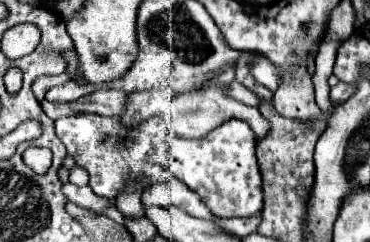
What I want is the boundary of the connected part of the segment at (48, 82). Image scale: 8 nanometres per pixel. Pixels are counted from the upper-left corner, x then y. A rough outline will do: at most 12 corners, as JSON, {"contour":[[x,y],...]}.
{"contour":[[68,74],[40,76],[32,84],[34,96],[42,102],[50,86],[70,80]]}

